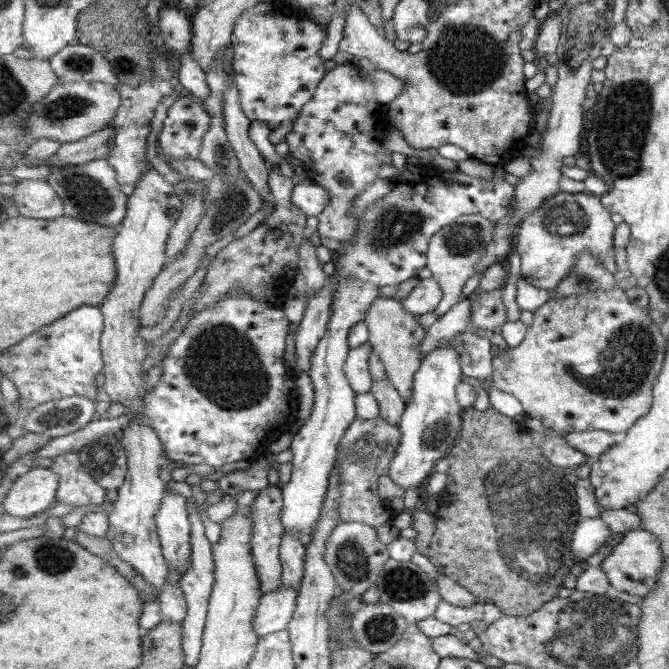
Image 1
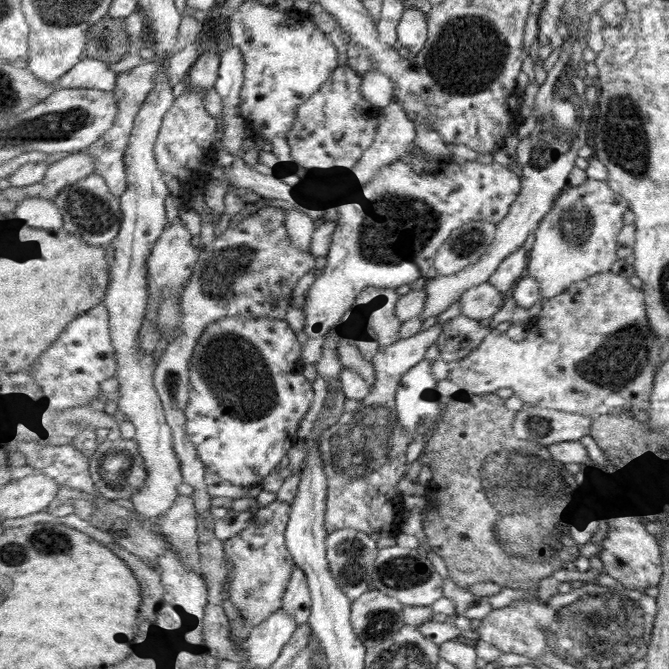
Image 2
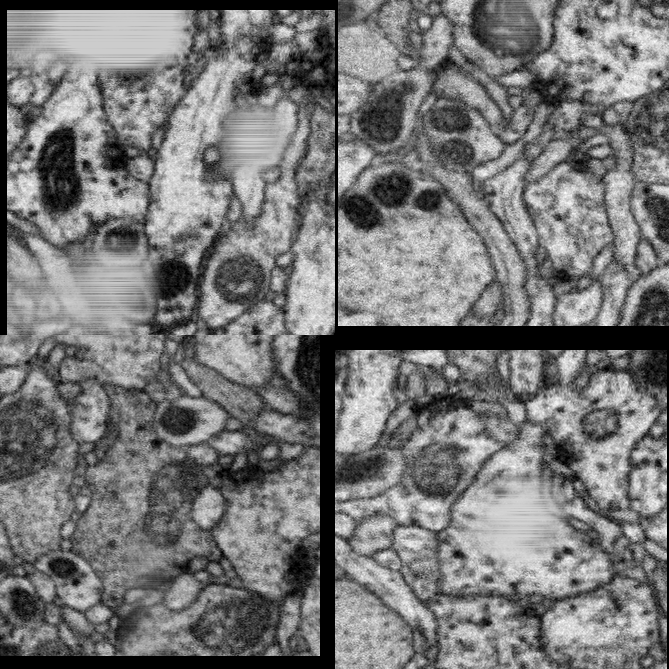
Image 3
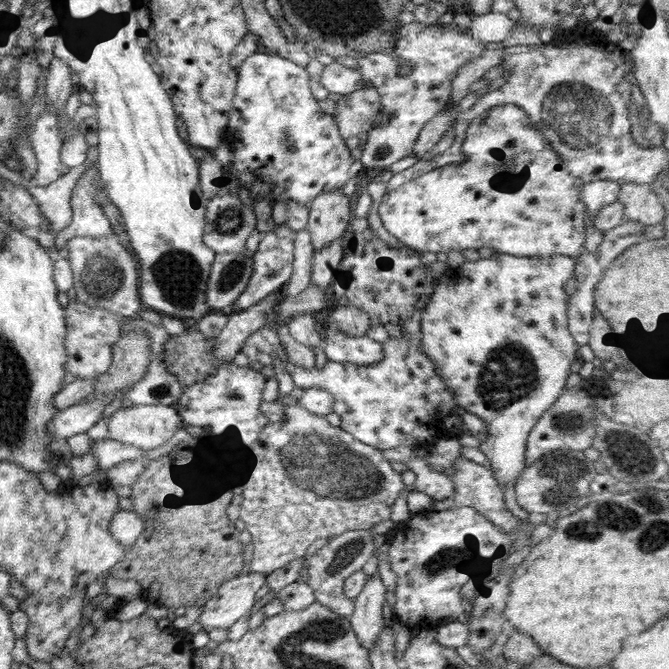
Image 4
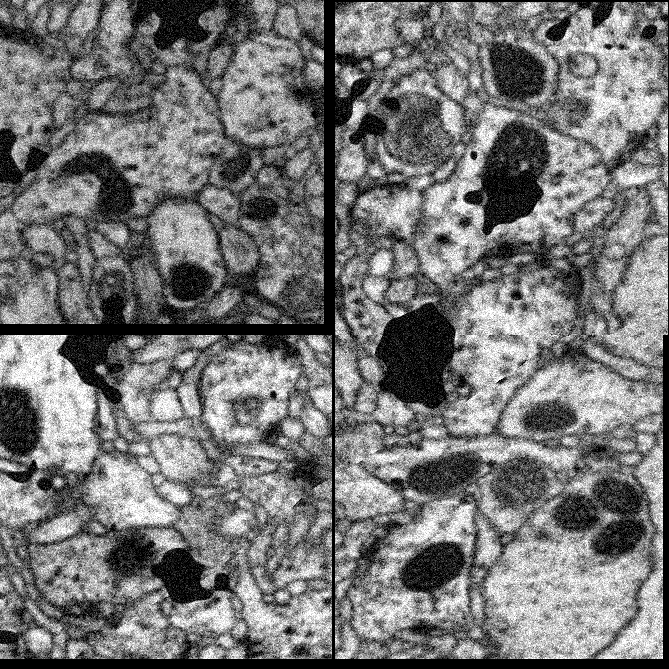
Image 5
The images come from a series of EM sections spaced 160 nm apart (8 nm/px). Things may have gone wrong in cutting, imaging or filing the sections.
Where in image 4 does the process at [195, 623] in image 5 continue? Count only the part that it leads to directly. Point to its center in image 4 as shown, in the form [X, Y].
[232, 600]

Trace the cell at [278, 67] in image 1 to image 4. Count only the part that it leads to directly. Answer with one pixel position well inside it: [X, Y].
[408, 102]

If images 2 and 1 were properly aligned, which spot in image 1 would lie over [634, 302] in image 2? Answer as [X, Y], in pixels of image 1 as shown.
[628, 313]

